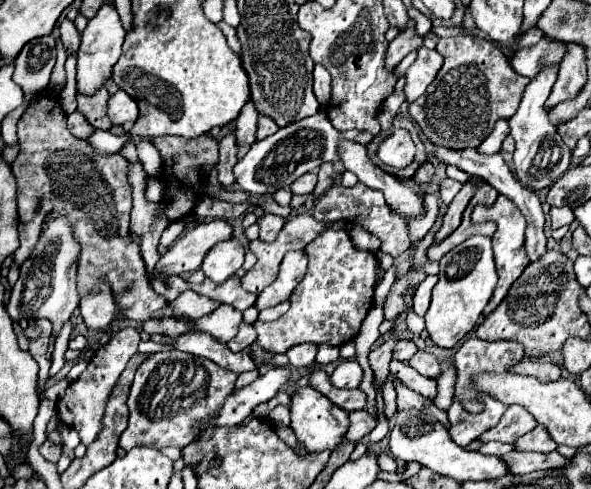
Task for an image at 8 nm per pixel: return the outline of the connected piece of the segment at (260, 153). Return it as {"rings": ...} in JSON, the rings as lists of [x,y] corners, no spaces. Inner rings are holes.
{"rings":[[[315,113],[311,117],[305,117],[297,123],[291,123],[277,133],[269,135],[263,141],[255,141],[249,153],[237,161],[233,173],[235,181],[243,191],[249,195],[263,195],[263,193],[275,193],[279,189],[289,189],[289,185],[299,179],[301,175],[315,171],[321,163],[333,161],[335,165],[341,167],[337,159],[337,141],[339,139],[354,140],[361,131],[350,130],[347,132],[338,132],[327,119],[325,113]]]}

